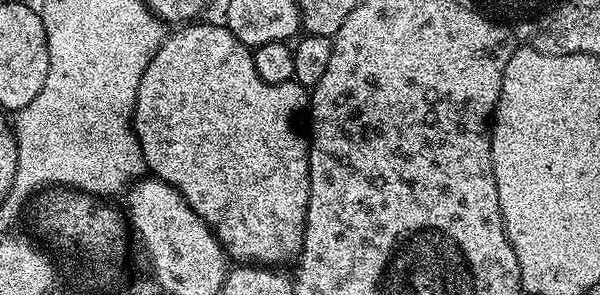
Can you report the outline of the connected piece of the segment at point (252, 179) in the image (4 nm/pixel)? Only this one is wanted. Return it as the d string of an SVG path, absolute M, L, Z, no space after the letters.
M191 22L186 26L180 27L178 30L166 37L163 41L163 45L157 50L157 54L153 54L153 58L149 62L149 66L145 66L145 74L141 74L141 86L137 90L137 98L135 99L135 115L133 117L133 127L135 130L135 136L139 140L141 146L141 154L145 158L147 163L147 172L150 173L154 179L163 180L169 186L176 188L179 193L185 198L185 202L191 209L198 214L211 227L211 231L215 233L215 236L219 240L219 243L223 245L228 257L232 261L238 262L240 265L253 264L256 266L283 266L286 260L294 261L299 255L299 251L303 248L303 235L305 234L305 222L307 221L307 207L309 206L309 154L307 153L309 147L309 136L305 131L305 120L299 115L304 115L305 109L309 104L309 92L308 89L301 87L295 79L289 82L265 82L265 78L261 78L261 74L257 74L257 66L253 66L253 58L251 57L252 49L247 45L241 43L235 35L228 30L222 23L219 24L199 24L203 22Z

